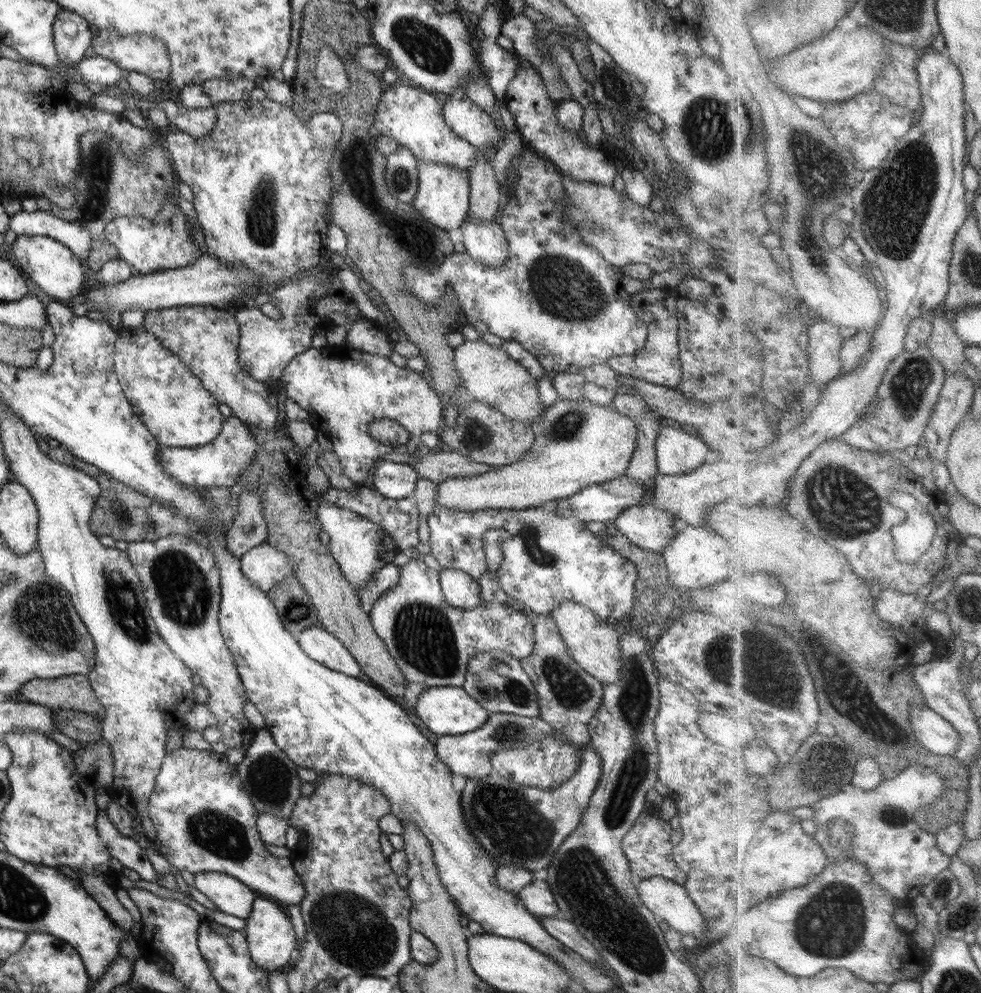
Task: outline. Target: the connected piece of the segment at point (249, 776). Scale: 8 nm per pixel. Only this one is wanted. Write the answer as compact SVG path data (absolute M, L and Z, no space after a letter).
M266 728L258 729L247 754L240 756L241 764L237 766L236 773L244 790L248 792L254 809L259 814L270 814L289 822L296 800L303 796L300 792L303 783L298 776L298 766L282 750L279 750L272 734Z

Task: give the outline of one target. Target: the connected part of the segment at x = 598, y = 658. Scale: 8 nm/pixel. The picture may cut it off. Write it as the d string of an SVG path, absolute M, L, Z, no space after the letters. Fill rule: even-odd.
M574 601L562 602L554 607L551 617L559 628L571 657L592 676L605 685L620 681L622 648L620 648L620 627L614 626L594 614L590 608Z

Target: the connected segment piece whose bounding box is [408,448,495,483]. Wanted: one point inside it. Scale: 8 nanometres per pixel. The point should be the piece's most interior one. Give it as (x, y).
(447, 463)

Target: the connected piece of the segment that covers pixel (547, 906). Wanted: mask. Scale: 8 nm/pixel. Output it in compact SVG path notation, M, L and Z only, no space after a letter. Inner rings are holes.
M535 880L530 885L524 886L518 893L520 901L524 903L535 917L552 918L559 917L561 910L556 904L556 899L552 895L548 882L544 880Z

